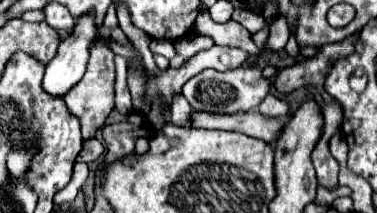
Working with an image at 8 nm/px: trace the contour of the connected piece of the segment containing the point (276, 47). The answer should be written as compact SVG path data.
M284 17L274 19L274 21L270 23L270 35L268 35L268 47L270 47L270 49L264 49L266 55L270 55L272 51L274 51L274 53L284 51L288 37L290 37L290 29L288 29Z

